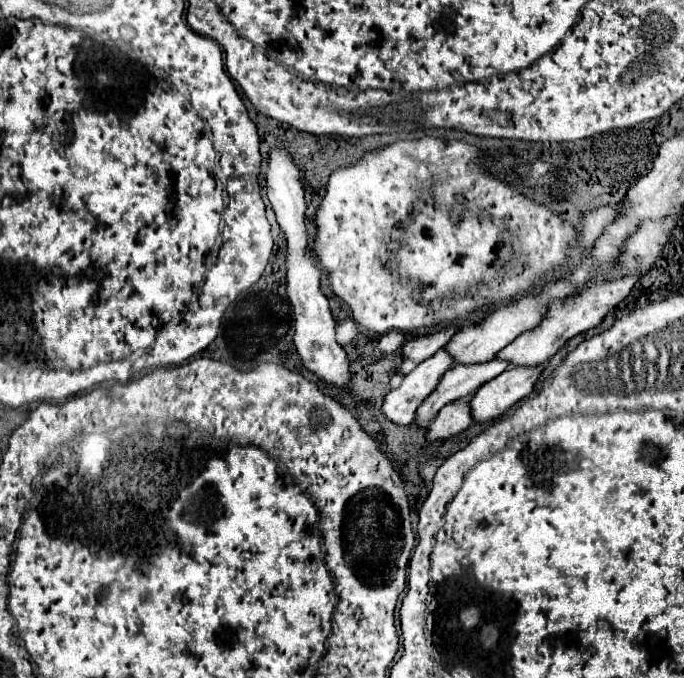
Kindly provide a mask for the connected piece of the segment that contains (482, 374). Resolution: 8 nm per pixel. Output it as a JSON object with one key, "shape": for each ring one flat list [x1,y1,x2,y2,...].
{"shape":[[496,360,484,362,480,366,454,366,454,368,450,368,440,378,436,390,416,410,416,424,420,428,428,428,440,408,444,408,446,404,450,404,458,398,472,396,484,382,488,382,490,378,496,378,504,370,508,370,508,366,504,366,504,362,496,362]]}

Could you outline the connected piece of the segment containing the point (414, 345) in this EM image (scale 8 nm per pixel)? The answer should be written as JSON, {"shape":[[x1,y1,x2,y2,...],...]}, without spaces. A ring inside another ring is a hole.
{"shape":[[450,326,450,328,444,328,444,330,434,332,434,334,430,334,430,336,414,338,414,340,410,340,410,342,406,342,406,344,402,346,402,358,420,364,420,362,424,362,426,358,434,356,434,354,452,338,452,334,456,334,456,328]]}

